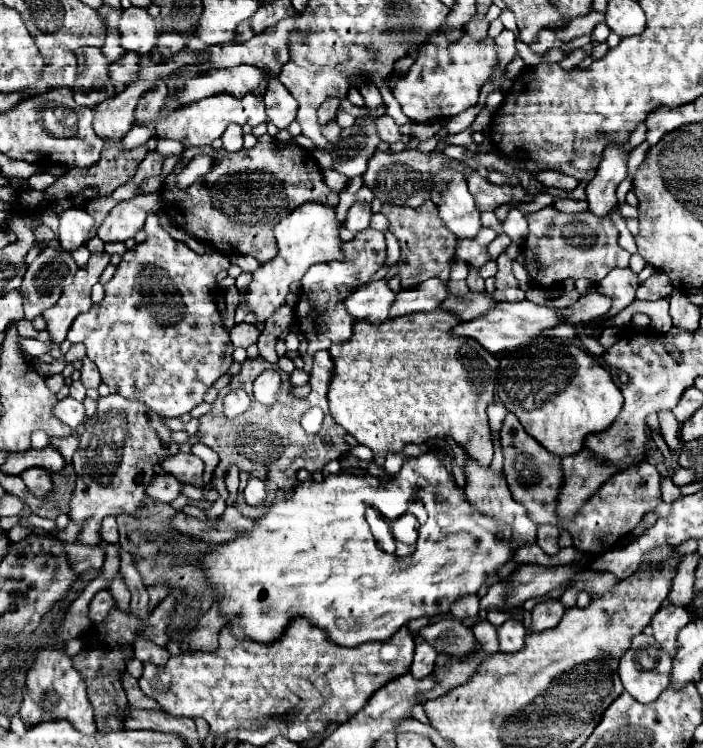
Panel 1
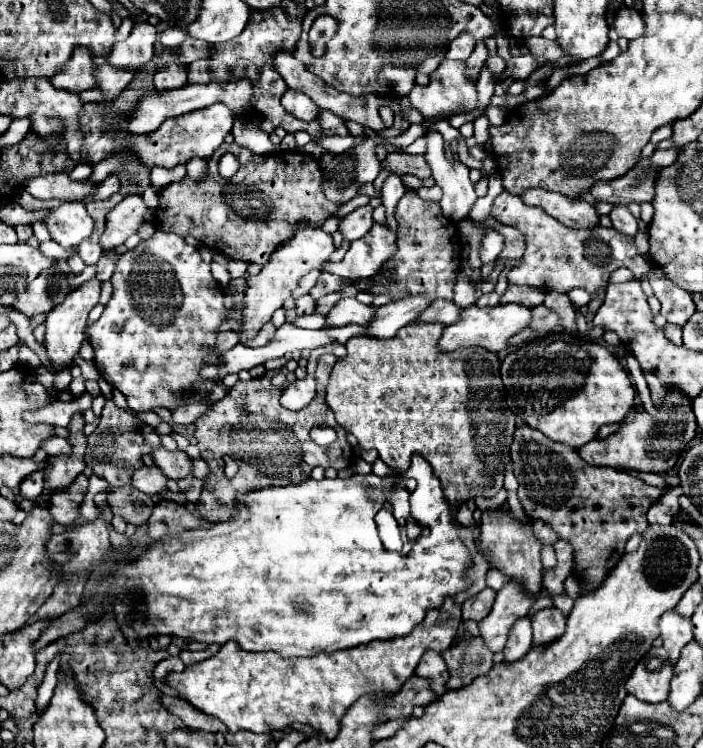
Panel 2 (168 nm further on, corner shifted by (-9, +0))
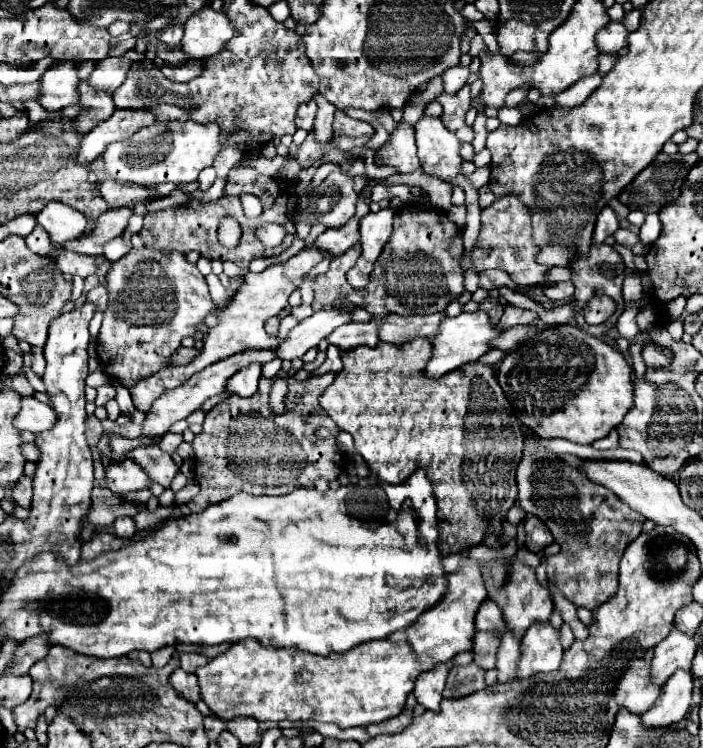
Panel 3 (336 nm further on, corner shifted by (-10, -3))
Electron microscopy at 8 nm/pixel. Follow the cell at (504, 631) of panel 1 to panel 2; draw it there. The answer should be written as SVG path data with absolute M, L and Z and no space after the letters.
M522 617L514 623L510 629L506 647L504 647L504 663L512 663L522 659L532 647L532 627L530 627L530 617Z

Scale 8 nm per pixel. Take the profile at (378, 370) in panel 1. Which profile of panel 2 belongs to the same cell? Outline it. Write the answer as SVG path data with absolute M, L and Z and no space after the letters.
M410 323L410 325L402 327L396 333L396 337L392 337L392 339L372 339L372 337L366 337L366 335L352 337L346 343L346 349L348 349L346 357L340 359L340 361L336 361L336 365L332 369L332 377L330 377L328 387L326 387L326 403L332 409L332 413L336 415L336 421L348 433L352 433L358 439L360 447L362 449L378 449L380 459L394 473L404 473L410 467L412 455L414 453L420 453L434 467L434 473L436 473L436 477L442 483L446 501L450 503L452 509L456 509L460 503L466 503L468 499L474 499L474 497L494 497L502 489L504 469L506 469L506 463L510 463L510 443L512 443L512 435L514 435L514 429L516 429L516 415L506 407L506 389L502 385L502 379L500 379L500 361L496 359L494 365L490 365L490 363L484 361L484 363L478 363L474 367L466 367L466 365L454 361L452 355L460 355L460 351L458 353L440 353L438 347L436 347L438 345L438 339L442 335L442 329L444 327L438 325L438 323L426 323L426 325Z

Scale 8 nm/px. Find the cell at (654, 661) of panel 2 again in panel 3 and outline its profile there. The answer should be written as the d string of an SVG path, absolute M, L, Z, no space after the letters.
M647 660L631 662L615 690L615 700L635 714L647 712L661 694L661 686L651 680L651 666Z

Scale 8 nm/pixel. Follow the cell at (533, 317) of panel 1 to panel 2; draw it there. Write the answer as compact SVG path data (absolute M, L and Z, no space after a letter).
M516 303L498 305L498 307L470 305L466 309L462 309L462 319L458 319L458 323L444 327L444 333L438 341L438 349L450 353L460 347L482 347L486 351L500 353L508 347L508 339L530 323L530 317L532 317L532 309L516 305Z

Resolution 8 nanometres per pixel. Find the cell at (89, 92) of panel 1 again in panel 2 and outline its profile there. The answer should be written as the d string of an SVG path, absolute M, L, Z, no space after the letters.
M76 47L72 57L62 65L62 71L50 77L50 83L70 93L82 93L94 87L92 53L86 47Z

